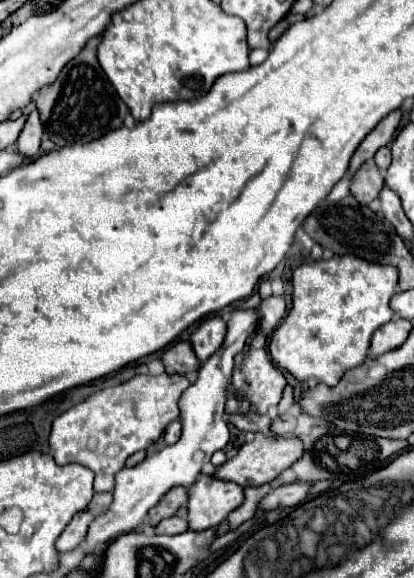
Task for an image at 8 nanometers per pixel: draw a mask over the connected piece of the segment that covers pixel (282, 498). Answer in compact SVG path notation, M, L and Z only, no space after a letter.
M294 482L294 484L284 484L274 488L270 494L266 494L258 502L258 510L270 512L276 508L286 508L286 506L298 506L306 500L310 486L304 482Z

